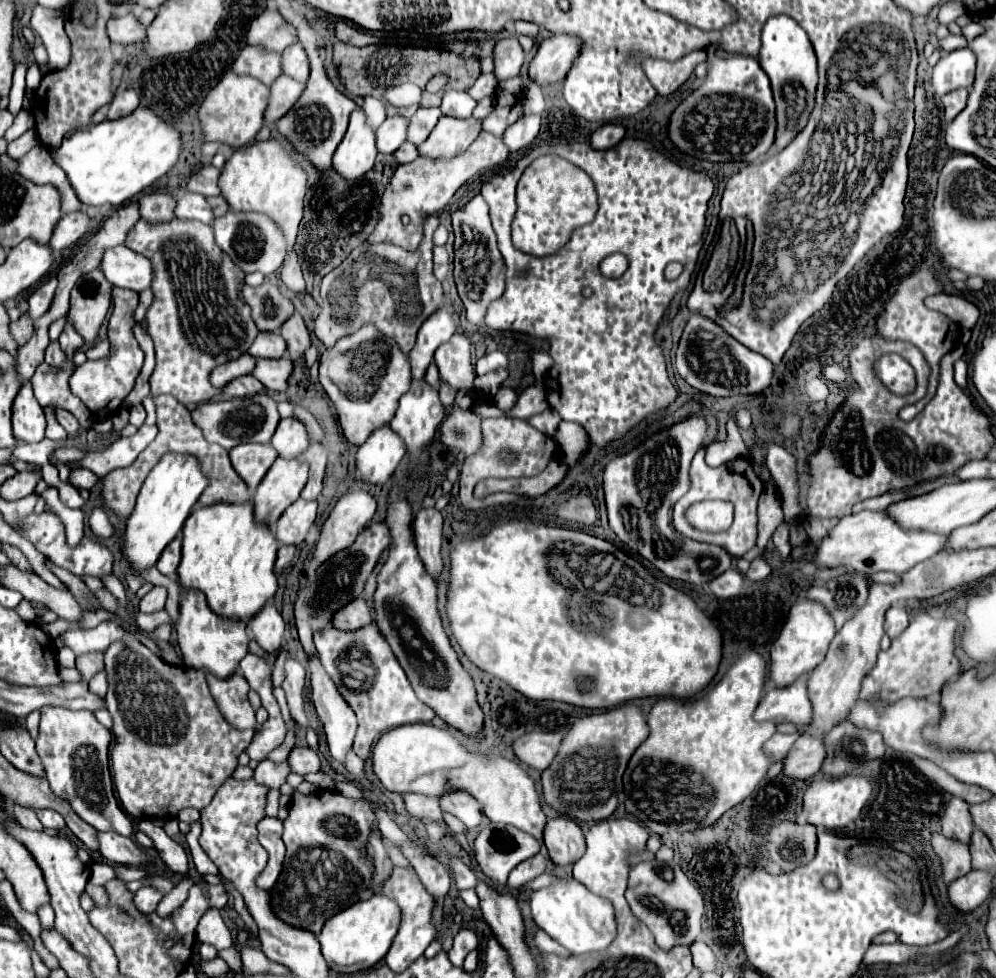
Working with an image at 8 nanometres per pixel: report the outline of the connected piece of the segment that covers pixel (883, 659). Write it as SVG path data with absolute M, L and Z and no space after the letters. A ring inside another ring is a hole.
M918 613L908 629L892 641L886 651L878 653L878 661L872 673L866 675L860 691L860 699L878 697L882 705L892 705L904 697L930 697L942 689L942 685L960 673L960 663L954 655L954 635L958 623L946 617L932 617Z

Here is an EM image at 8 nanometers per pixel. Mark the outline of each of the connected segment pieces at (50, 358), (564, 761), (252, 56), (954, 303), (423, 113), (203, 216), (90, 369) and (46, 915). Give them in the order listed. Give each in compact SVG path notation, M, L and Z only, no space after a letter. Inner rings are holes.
M50 341L50 345L46 347L46 363L58 367L58 365L62 365L64 359L66 359L66 357L64 357L64 353L60 351L58 341Z
M622 705L576 719L562 739L552 765L548 765L540 775L546 805L556 809L562 817L580 823L608 819L618 805L616 795L622 789L622 775L628 759L646 735L646 717L636 705Z
M244 47L238 59L232 65L232 71L238 75L252 75L264 85L272 85L282 73L280 69L280 53L262 53L262 49Z
M946 293L930 295L930 297L926 297L926 307L938 309L940 313L948 315L952 321L960 321L960 325L964 325L968 329L972 329L980 317L978 307L958 295L946 295Z
M418 107L418 111L410 117L410 125L408 125L408 135L406 141L420 145L430 131L434 129L436 121L440 119L440 109L426 109L426 107Z
M184 193L178 199L174 215L180 217L180 219L196 219L196 221L202 221L206 225L212 223L212 219L214 219L212 213L210 213L208 201L198 193Z
M112 289L112 315L108 319L108 339L110 339L110 357L98 361L86 361L78 365L70 377L70 391L90 409L96 419L112 419L128 393L132 391L136 377L144 363L144 353L138 347L132 327L136 323L134 309L138 305L138 293L130 289Z
M50 905L42 907L42 909L38 911L38 917L40 917L42 931L46 931L46 929L52 929L52 925L54 925L54 911L52 911L52 907L50 907Z

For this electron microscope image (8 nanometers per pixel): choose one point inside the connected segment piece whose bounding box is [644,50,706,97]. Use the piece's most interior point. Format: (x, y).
(666, 77)

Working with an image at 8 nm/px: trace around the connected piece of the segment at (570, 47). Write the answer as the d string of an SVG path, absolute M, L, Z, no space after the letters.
M552 35L538 47L536 57L530 61L528 77L538 85L552 85L564 81L574 57L580 53L580 43L570 35Z

